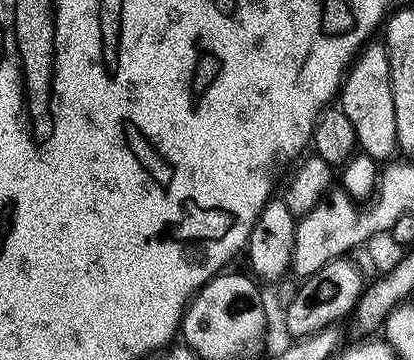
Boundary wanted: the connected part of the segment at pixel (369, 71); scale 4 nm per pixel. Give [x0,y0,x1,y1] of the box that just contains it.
[337,40,397,160]

